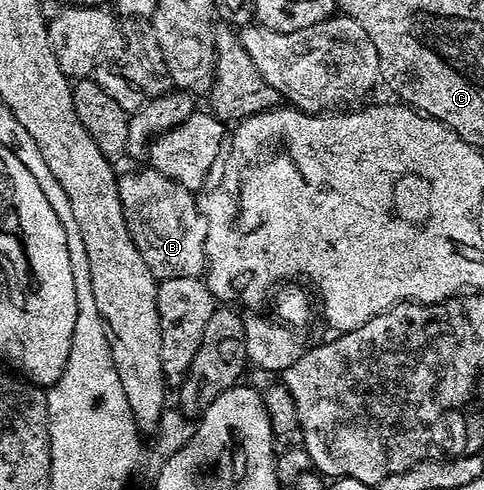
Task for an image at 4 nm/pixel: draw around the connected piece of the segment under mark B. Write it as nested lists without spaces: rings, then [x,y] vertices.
[[[145,168],[137,174],[121,173],[118,178],[118,192],[130,236],[138,252],[142,252],[146,268],[150,268],[157,280],[190,278],[205,273],[206,220],[193,191],[170,180],[170,176],[162,176],[162,172]]]

